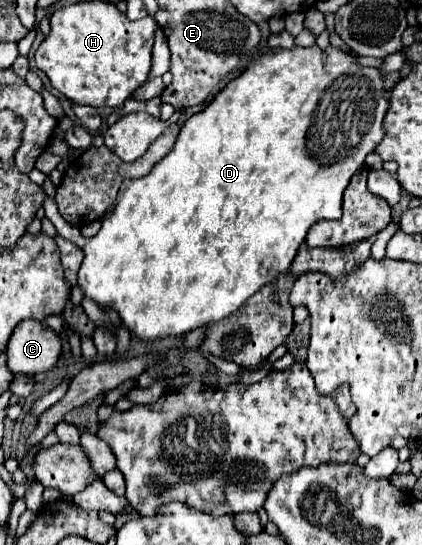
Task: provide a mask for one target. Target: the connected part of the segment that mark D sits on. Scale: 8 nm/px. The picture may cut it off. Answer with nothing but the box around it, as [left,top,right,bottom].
[43,45,389,341]

